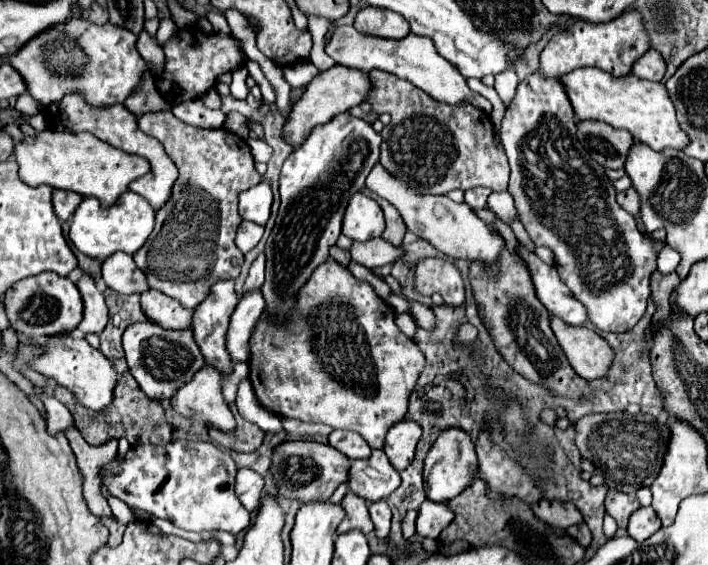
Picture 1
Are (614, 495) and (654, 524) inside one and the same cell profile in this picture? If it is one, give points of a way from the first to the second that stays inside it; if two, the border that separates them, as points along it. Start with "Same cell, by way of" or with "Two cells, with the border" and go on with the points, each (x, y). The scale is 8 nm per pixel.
Two cells, with the border (624, 531), (627, 529), (628, 521), (631, 517), (631, 514), (634, 514), (635, 510), (638, 510), (640, 507)

